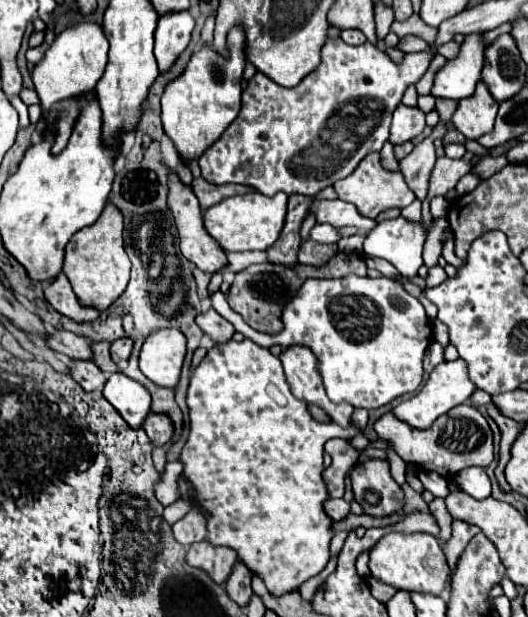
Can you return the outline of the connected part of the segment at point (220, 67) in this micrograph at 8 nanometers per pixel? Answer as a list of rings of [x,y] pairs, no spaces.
[[[234,27],[228,33],[230,59],[218,57],[210,45],[196,51],[186,65],[184,73],[174,79],[162,95],[162,125],[164,133],[172,139],[178,157],[184,163],[200,159],[208,147],[212,147],[226,127],[238,117],[240,93],[242,93],[242,71],[246,65],[244,57],[244,33]]]

